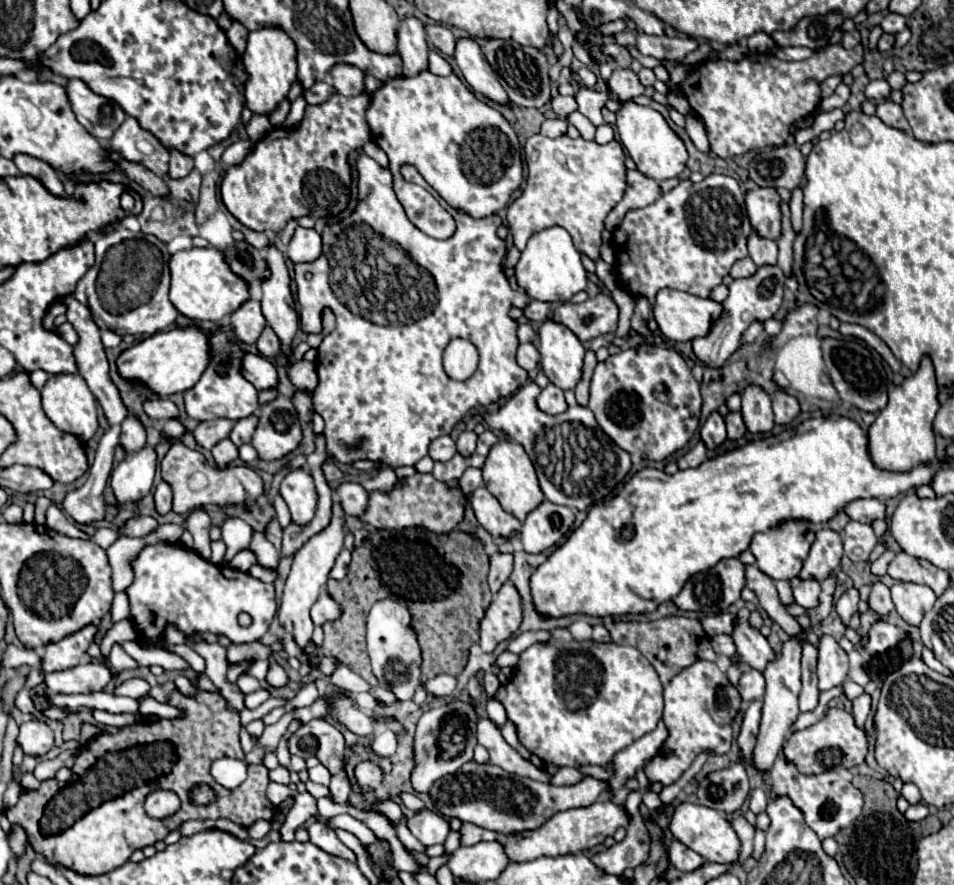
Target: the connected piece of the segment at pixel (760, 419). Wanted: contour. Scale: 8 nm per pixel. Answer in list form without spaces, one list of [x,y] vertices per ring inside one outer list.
[[[749,384],[741,396],[743,396],[741,414],[743,414],[747,430],[749,432],[769,432],[775,424],[769,394],[761,386]]]

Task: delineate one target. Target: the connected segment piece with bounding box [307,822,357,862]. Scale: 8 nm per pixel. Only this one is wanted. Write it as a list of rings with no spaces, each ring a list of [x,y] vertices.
[[[313,822],[309,828],[309,836],[311,836],[311,842],[315,846],[319,846],[321,850],[325,850],[327,854],[333,854],[333,856],[339,856],[339,858],[345,858],[349,862],[357,862],[357,856],[353,854],[353,850],[349,850],[335,834],[335,830],[323,822]]]

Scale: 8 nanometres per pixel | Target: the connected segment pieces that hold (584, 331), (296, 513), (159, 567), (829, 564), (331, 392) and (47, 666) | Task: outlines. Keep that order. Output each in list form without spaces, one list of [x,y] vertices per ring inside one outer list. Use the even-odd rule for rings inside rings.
[[[599,294],[583,304],[561,304],[553,312],[553,320],[565,324],[581,342],[615,332],[619,318],[619,306],[611,296]]]
[[[303,468],[291,470],[281,482],[281,496],[285,498],[291,518],[297,524],[307,524],[317,508],[317,492],[309,472]]]
[[[177,542],[145,546],[131,560],[131,570],[135,578],[125,594],[129,598],[129,620],[135,624],[137,644],[157,646],[163,640],[167,626],[175,626],[185,636],[211,632],[227,636],[235,644],[249,644],[261,640],[277,610],[273,584],[265,584],[247,572],[229,566],[211,564],[195,550]],[[239,612],[251,614],[253,624],[249,628],[237,624]]]
[[[831,528],[817,530],[817,538],[811,544],[809,556],[803,564],[803,570],[799,572],[799,578],[815,578],[815,580],[821,582],[833,570],[839,568],[841,556],[843,556],[841,534],[831,530]]]
[[[361,152],[357,158],[357,170],[359,170],[359,202],[351,216],[359,216],[359,222],[365,224],[351,224],[351,216],[341,220],[339,224],[333,226],[327,224],[323,234],[323,248],[327,248],[331,256],[325,258],[321,254],[313,262],[295,264],[301,330],[305,334],[313,332],[321,334],[325,308],[329,308],[337,320],[335,330],[323,336],[323,342],[317,348],[319,386],[313,392],[315,396],[313,406],[315,412],[319,412],[325,420],[323,432],[327,438],[327,454],[333,456],[337,462],[353,464],[357,460],[371,460],[387,464],[389,468],[413,466],[423,456],[427,456],[429,444],[439,436],[451,434],[453,426],[469,410],[489,406],[499,398],[513,394],[529,378],[527,372],[515,362],[515,352],[519,346],[517,322],[507,316],[513,296],[511,294],[513,290],[509,288],[509,282],[501,266],[507,248],[505,242],[497,238],[497,226],[501,226],[501,218],[497,214],[475,220],[469,214],[451,208],[423,180],[423,176],[415,168],[401,168],[403,180],[419,184],[427,192],[431,192],[441,202],[441,206],[447,212],[451,212],[451,216],[457,222],[457,232],[447,240],[429,238],[425,232],[421,232],[417,226],[411,224],[401,202],[395,196],[393,176],[387,168],[381,168],[373,158]],[[367,224],[375,228],[375,232]],[[389,238],[395,240],[409,254],[411,260],[407,256],[403,258],[401,254],[395,254],[397,244],[391,242]],[[307,272],[313,274],[311,280],[305,278]],[[453,338],[465,338],[479,350],[479,368],[465,382],[451,380],[441,366],[441,354]],[[345,446],[359,446],[361,452],[345,452]]]
[[[87,626],[87,628],[83,628],[75,634],[69,634],[57,642],[45,644],[45,652],[41,656],[43,672],[45,674],[59,672],[59,670],[67,670],[67,668],[81,664],[89,644],[93,642],[95,632],[97,632],[95,626]]]

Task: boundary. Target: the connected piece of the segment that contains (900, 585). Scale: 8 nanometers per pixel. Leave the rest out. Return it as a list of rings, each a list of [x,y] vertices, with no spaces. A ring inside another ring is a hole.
[[[897,582],[891,586],[891,596],[899,616],[913,626],[917,626],[923,614],[933,608],[937,598],[931,588],[913,582]]]

